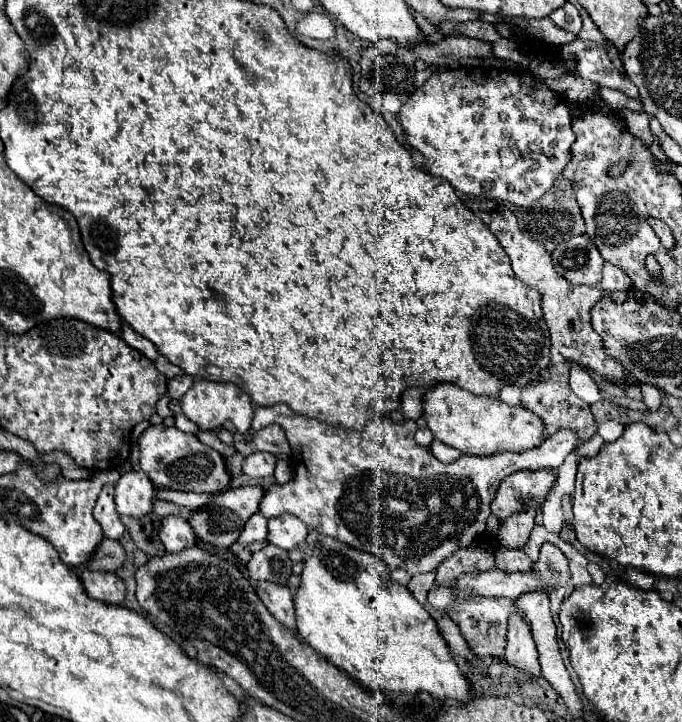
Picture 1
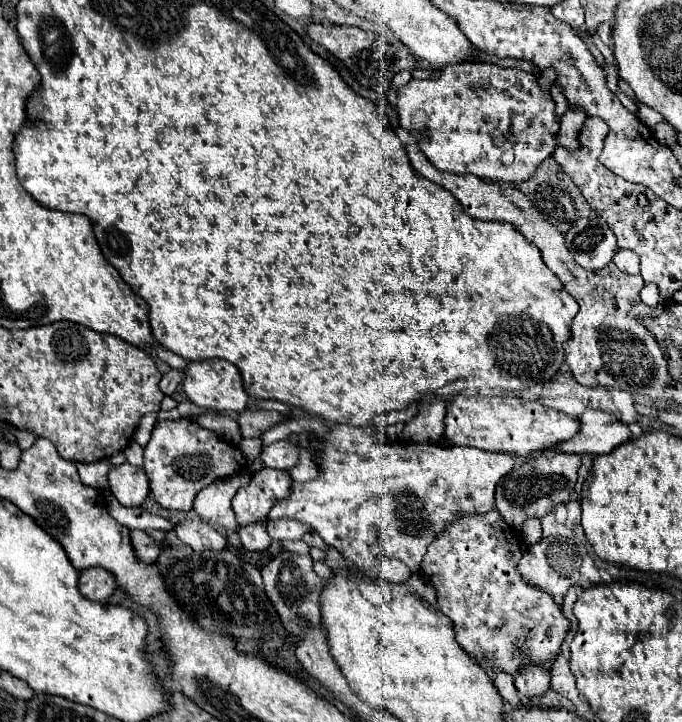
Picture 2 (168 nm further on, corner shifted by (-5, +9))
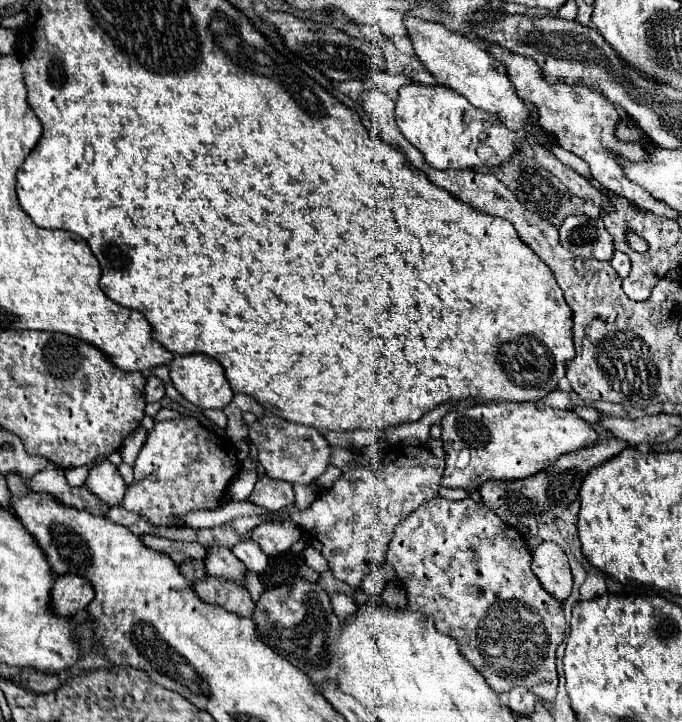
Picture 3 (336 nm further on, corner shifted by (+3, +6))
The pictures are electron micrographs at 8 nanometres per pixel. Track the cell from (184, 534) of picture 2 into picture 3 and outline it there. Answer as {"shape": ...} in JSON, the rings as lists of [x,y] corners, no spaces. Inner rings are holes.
{"shape":[[[206,546],[208,554],[204,556],[206,572],[212,576],[224,576],[228,580],[244,584],[244,564],[224,546]]]}

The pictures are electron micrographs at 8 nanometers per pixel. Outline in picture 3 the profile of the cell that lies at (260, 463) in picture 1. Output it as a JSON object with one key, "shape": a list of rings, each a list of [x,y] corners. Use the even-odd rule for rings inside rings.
{"shape":[[[262,416],[250,426],[250,442],[258,448],[258,462],[266,474],[274,480],[286,480],[290,484],[310,484],[328,466],[328,442],[324,436],[310,426],[286,422],[278,416]]]}

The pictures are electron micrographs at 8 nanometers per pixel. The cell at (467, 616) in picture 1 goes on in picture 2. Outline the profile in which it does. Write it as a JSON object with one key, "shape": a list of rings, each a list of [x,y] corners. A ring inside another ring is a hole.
{"shape":[[[492,509],[484,515],[462,515],[456,517],[456,521],[450,521],[428,545],[420,565],[422,573],[436,589],[436,609],[454,621],[456,641],[484,671],[488,671],[490,677],[494,677],[496,669],[514,677],[528,663],[544,665],[546,661],[554,661],[570,631],[570,621],[564,617],[562,607],[554,601],[554,597],[526,583],[518,573],[517,566],[524,555],[524,547],[522,533],[516,533],[516,529],[500,517],[498,509]]]}

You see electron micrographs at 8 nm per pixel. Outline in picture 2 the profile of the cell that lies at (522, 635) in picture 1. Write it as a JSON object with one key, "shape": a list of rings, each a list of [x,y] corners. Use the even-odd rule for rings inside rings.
{"shape":[[[532,665],[532,669],[524,669],[524,673],[514,677],[514,685],[524,697],[540,697],[550,689],[550,673],[548,669],[536,669]]]}

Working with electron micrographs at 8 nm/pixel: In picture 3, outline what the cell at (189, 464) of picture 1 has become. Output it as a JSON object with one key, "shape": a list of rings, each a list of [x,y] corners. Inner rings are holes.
{"shape":[[[196,418],[156,422],[134,464],[134,482],[122,500],[130,512],[146,516],[154,526],[166,526],[174,516],[190,510],[214,510],[226,486],[238,472],[238,458],[230,442],[218,440]]]}

